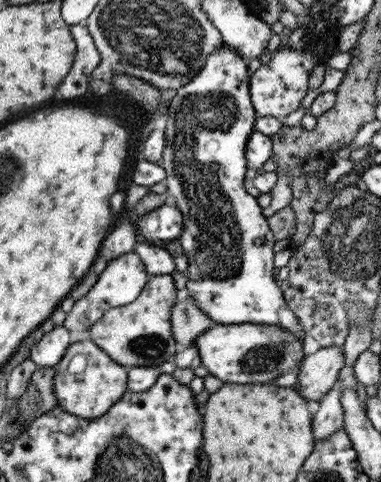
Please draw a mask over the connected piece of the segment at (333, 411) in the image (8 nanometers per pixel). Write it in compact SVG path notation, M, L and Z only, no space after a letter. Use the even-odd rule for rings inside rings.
M331 389L314 410L313 435L316 440L325 439L341 430L345 419L345 410L341 403L341 389Z

